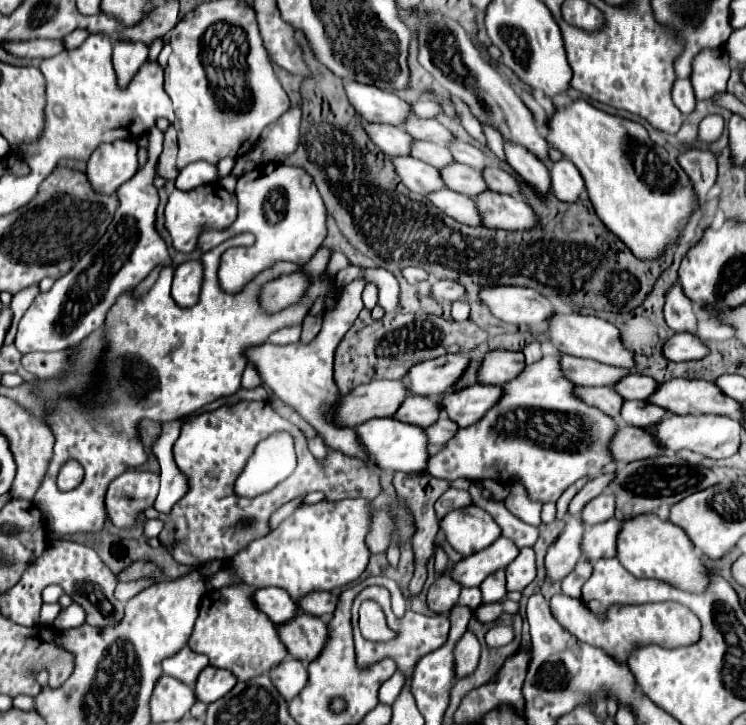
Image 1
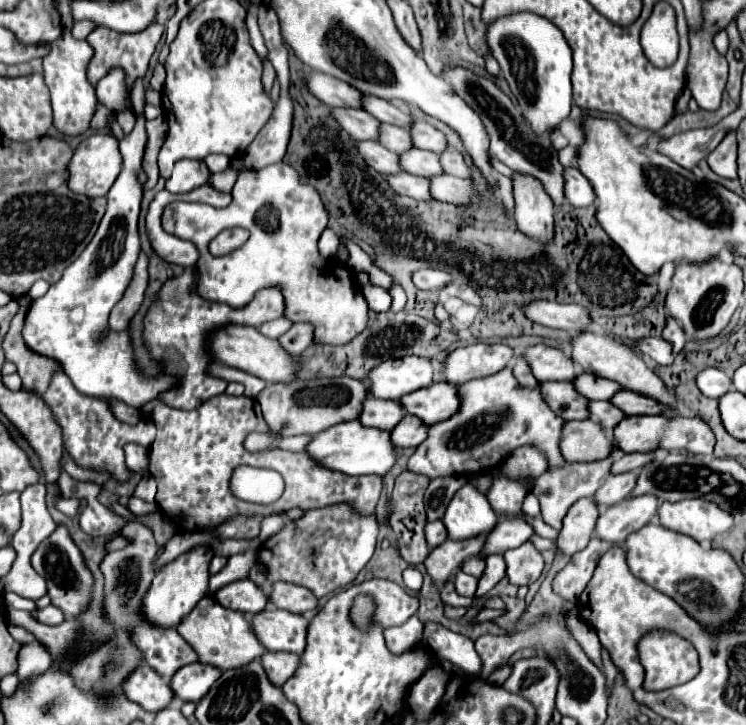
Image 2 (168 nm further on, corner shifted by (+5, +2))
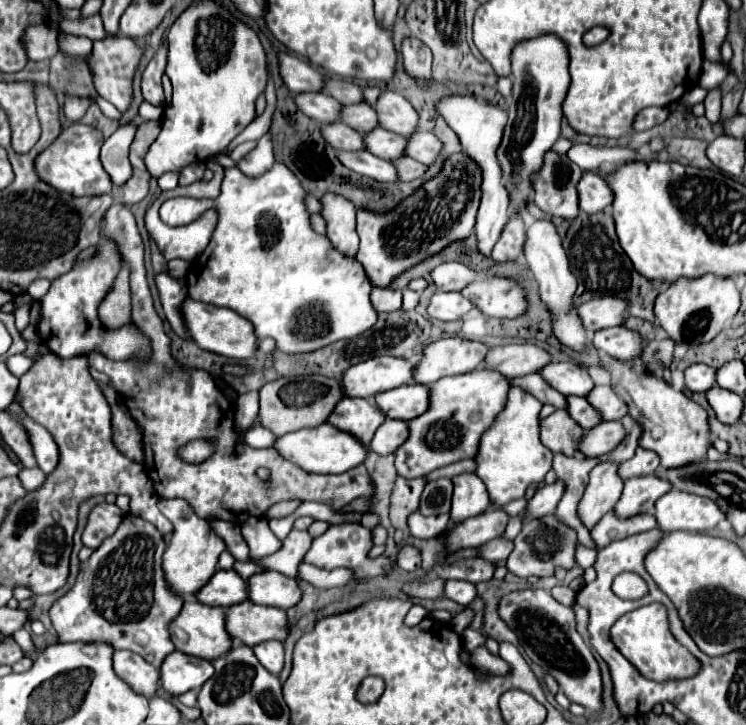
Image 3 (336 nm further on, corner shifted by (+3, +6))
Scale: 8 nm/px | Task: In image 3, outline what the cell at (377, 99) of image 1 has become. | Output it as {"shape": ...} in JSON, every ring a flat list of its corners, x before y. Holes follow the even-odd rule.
{"shape":[[279,54,279,60,281,60,283,82,291,92,295,94,303,94,311,90,323,92,323,78,327,78,327,74,323,74,321,70,313,68,309,62,291,54]]}

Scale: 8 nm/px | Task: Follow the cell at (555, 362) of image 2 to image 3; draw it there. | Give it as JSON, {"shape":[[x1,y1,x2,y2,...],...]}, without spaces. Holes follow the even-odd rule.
{"shape":[[511,344,511,346,495,346,489,350,485,364,507,378,519,378,523,374,539,372,553,356,537,346,537,344]]}

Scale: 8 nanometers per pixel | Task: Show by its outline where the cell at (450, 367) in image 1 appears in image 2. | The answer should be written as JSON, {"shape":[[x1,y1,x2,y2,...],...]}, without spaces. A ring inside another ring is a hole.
{"shape":[[417,356,385,360,369,370,367,380,367,392,373,398,399,400,403,394,429,386,433,382,433,366,429,360]]}

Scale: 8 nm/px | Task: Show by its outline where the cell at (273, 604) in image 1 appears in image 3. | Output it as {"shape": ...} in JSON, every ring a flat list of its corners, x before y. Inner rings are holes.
{"shape":[[217,570,213,578,199,590,197,600,209,606,235,606,247,598,247,582,235,570]]}

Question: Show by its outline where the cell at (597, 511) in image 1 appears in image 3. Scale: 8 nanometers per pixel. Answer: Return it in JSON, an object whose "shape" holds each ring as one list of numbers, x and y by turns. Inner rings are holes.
{"shape":[[639,448,631,460,619,466,619,478,629,480,637,476,647,476,647,474,653,474,657,468,659,468,659,456,649,450]]}

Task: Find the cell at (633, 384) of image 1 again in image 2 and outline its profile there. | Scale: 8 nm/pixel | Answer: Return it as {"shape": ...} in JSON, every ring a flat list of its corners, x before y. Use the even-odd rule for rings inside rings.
{"shape":[[581,372,577,378,573,378,573,388,587,400,609,400,617,390,621,390,615,382,609,382,607,378,597,378,591,374]]}

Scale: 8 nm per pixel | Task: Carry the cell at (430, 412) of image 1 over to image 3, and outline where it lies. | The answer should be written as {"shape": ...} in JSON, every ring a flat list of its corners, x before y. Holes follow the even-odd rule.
{"shape":[[343,398,329,416,329,422,333,426,351,432,363,444,371,442,377,426,385,420,387,416,379,410,379,406,373,400,365,398]]}

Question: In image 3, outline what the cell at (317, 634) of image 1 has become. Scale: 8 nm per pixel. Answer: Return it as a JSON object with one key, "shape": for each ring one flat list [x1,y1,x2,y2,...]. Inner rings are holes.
{"shape":[[245,600,227,608,227,632,231,638,241,640,247,646,267,640,285,642,289,636,287,610,259,606,251,600]]}

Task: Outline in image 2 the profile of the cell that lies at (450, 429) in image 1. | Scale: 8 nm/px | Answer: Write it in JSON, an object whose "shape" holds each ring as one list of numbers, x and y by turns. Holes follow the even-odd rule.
{"shape":[[403,416,401,422,391,430,391,442,395,448,415,448,425,440,427,426,415,418]]}

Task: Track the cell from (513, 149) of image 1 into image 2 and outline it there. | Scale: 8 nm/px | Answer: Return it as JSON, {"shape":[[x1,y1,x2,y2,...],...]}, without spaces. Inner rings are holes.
{"shape":[[521,174,513,176,515,190,515,222,517,228,531,240,551,242,553,240,553,202,541,190,541,182,533,182,533,178,523,178]]}

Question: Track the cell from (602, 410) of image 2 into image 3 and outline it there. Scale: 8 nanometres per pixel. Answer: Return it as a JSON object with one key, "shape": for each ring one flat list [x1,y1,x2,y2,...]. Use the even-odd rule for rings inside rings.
{"shape":[[567,396,567,412,571,414,571,418,575,418,577,424,581,424,585,430,591,430,595,428,601,418,599,418,599,412,581,396]]}

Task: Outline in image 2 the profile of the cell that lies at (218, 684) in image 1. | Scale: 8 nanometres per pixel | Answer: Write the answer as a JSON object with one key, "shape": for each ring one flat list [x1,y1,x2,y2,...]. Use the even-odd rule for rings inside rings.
{"shape":[[193,662,175,672,175,676,171,678,171,690,175,698,197,702,209,692,209,688,219,676,221,670,217,670,215,666]]}

